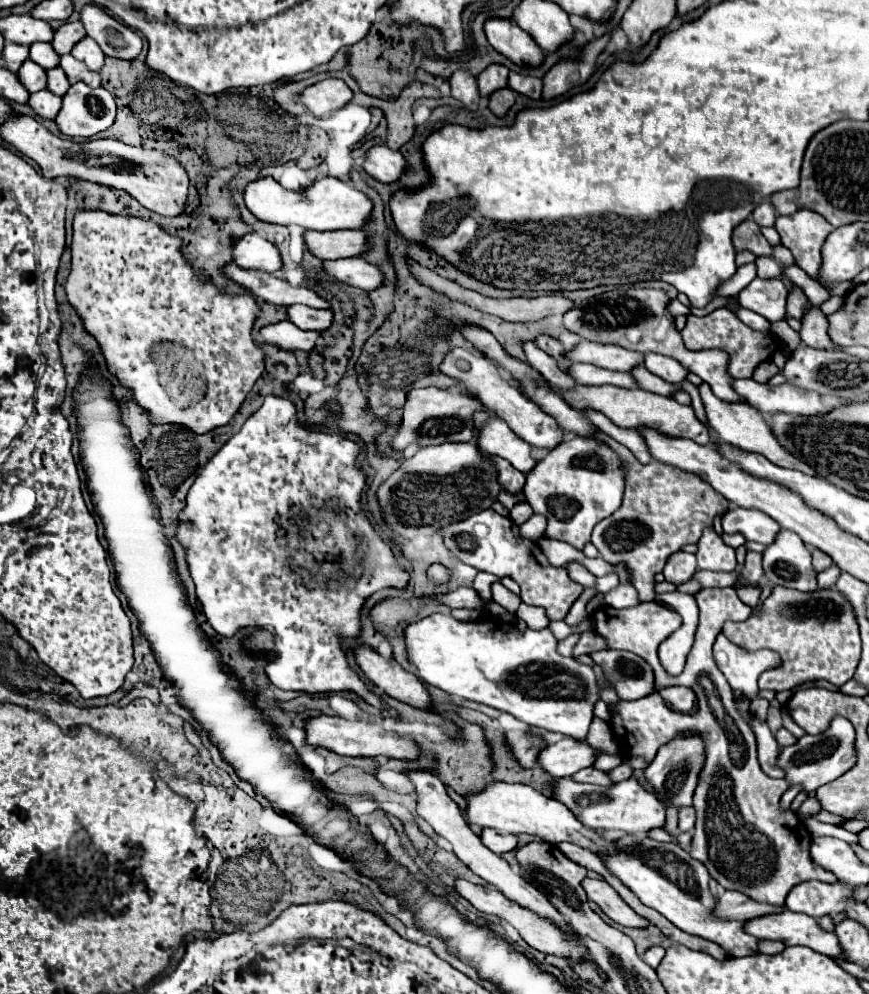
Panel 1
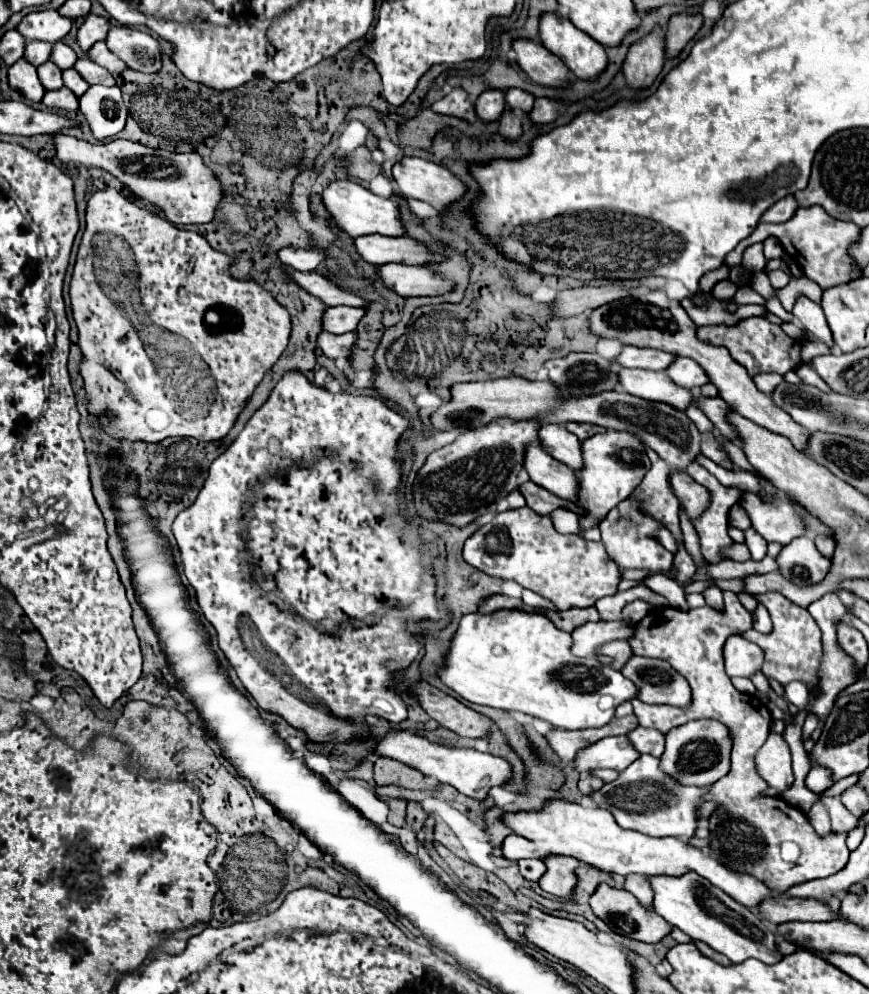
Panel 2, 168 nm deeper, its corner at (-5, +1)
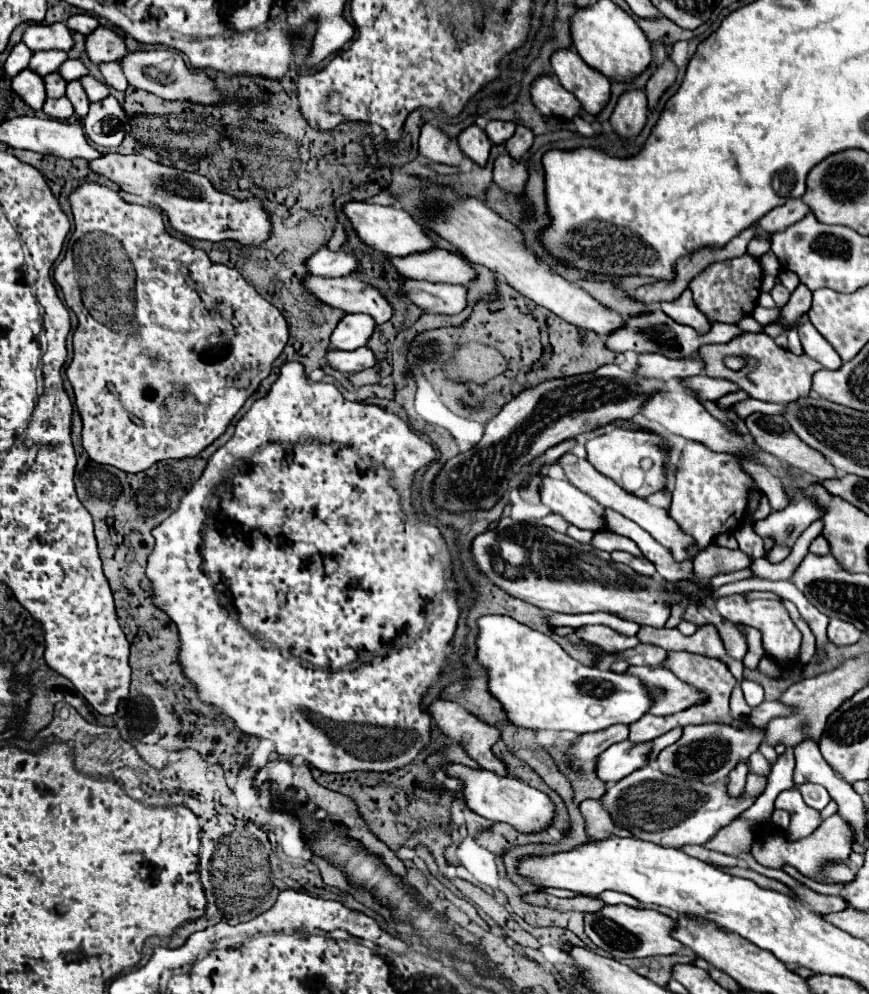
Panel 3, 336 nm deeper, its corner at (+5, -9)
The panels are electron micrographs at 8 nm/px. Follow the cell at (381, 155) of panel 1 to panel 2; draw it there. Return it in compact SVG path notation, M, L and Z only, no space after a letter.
M420 156L402 158L394 164L392 176L400 184L400 192L406 198L428 202L440 214L444 214L448 206L460 200L468 190L468 186L448 168Z

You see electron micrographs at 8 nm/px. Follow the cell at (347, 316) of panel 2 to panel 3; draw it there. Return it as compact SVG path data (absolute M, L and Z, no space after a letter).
M346 314L330 336L330 344L338 350L354 350L366 346L376 322L368 314Z

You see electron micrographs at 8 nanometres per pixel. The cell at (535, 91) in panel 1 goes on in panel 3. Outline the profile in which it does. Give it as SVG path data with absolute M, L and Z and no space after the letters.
M490 120L484 130L486 130L488 138L490 138L494 144L504 144L504 142L514 134L516 124L506 122L506 120Z

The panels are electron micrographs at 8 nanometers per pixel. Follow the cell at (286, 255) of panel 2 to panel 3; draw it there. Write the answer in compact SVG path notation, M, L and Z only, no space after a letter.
M320 248L314 256L306 260L306 272L314 276L348 276L358 266L354 256L344 252L330 252L328 248Z

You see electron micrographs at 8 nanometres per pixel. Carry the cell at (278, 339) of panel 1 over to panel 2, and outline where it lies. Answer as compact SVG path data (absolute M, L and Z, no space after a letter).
M322 332L318 336L318 348L332 360L336 358L350 358L352 356L352 350L354 350L354 344L358 340L358 334L356 332L348 332L348 334L330 334L330 332Z

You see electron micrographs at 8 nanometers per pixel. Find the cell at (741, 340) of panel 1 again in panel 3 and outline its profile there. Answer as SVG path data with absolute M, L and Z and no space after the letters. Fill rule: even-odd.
M742 332L726 344L702 346L698 350L698 354L704 360L702 372L706 376L730 380L730 382L738 384L738 388L748 392L748 396L764 400L764 402L778 402L778 404L788 404L792 400L798 400L800 396L808 396L810 384L812 384L812 374L818 368L822 368L810 356L806 356L806 354L796 356L790 350L776 346L770 336L752 334L752 332ZM728 356L740 356L744 360L744 368L742 370L728 370L724 364L724 358L728 358Z

